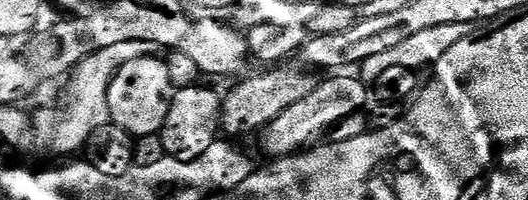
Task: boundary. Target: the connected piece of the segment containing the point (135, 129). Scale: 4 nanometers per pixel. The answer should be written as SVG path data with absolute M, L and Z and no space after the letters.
M148 54L136 61L128 61L128 65L115 71L108 85L109 122L135 137L161 132L164 121L168 121L170 97L176 90L172 85L172 77L168 77L165 58L154 58L153 54Z

